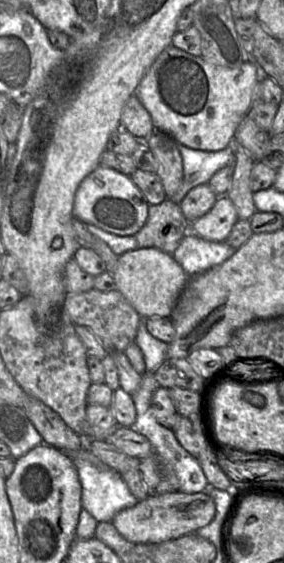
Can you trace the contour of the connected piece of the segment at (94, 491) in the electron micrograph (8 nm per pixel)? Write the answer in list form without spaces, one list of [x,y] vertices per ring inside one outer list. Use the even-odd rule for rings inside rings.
[[[70,457],[82,487],[82,506],[97,521],[111,522],[123,509],[139,501],[121,475],[110,468],[100,468],[81,457]]]

